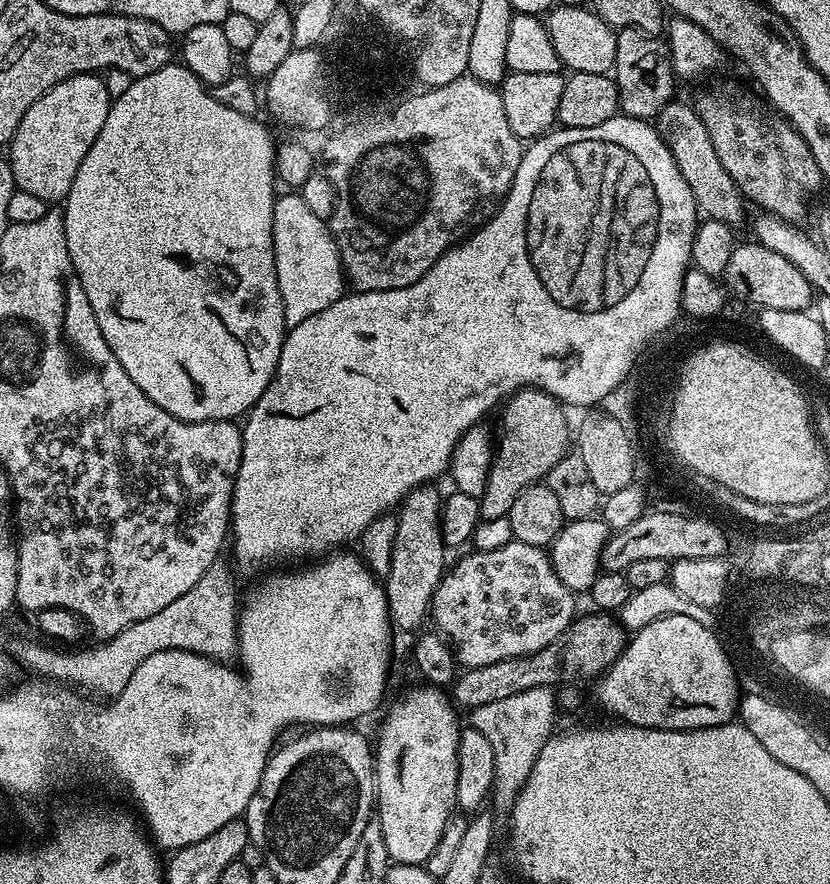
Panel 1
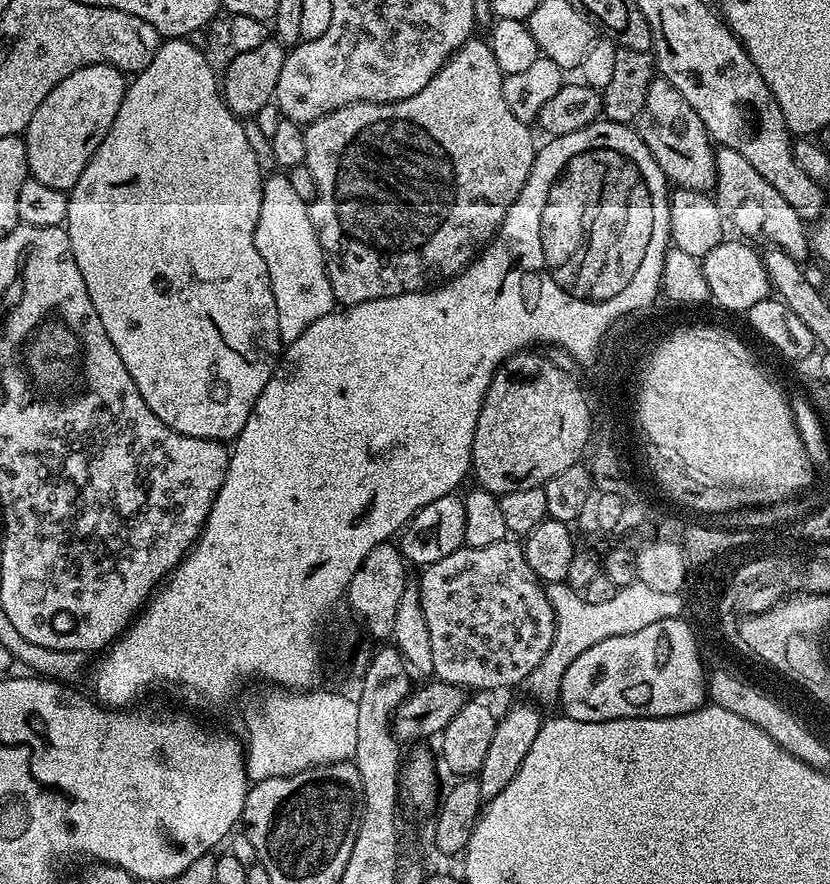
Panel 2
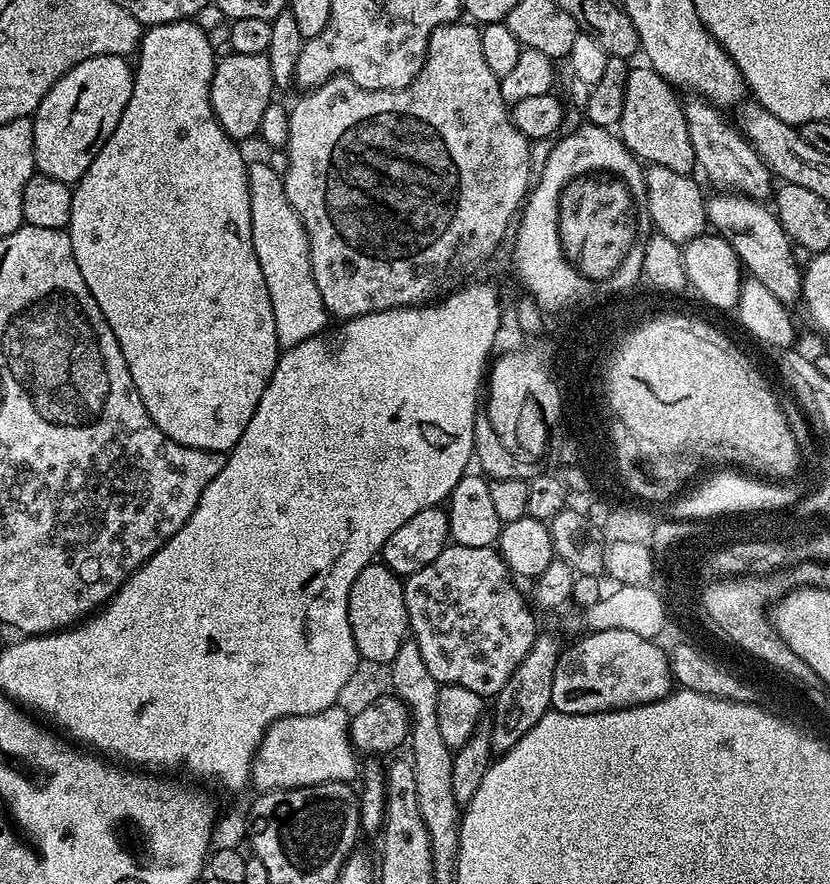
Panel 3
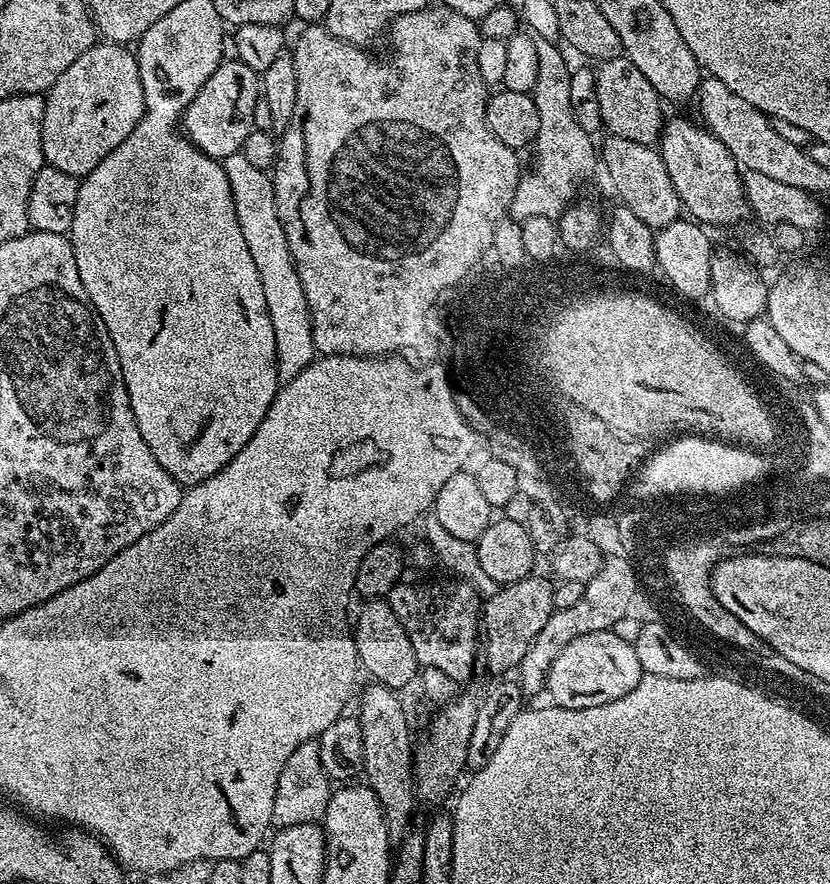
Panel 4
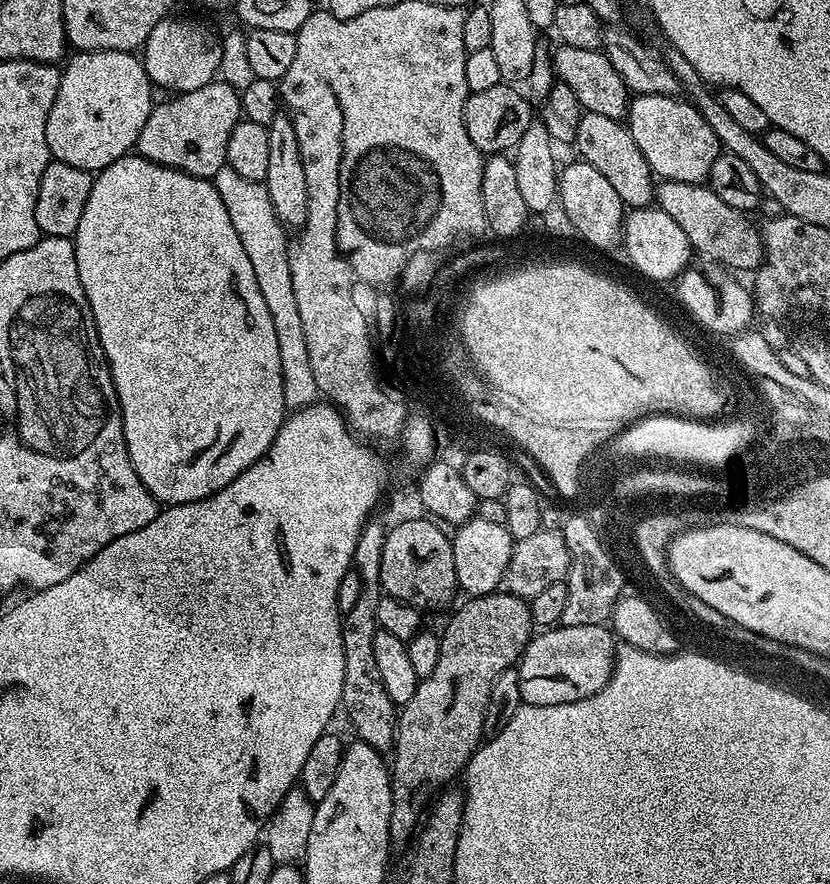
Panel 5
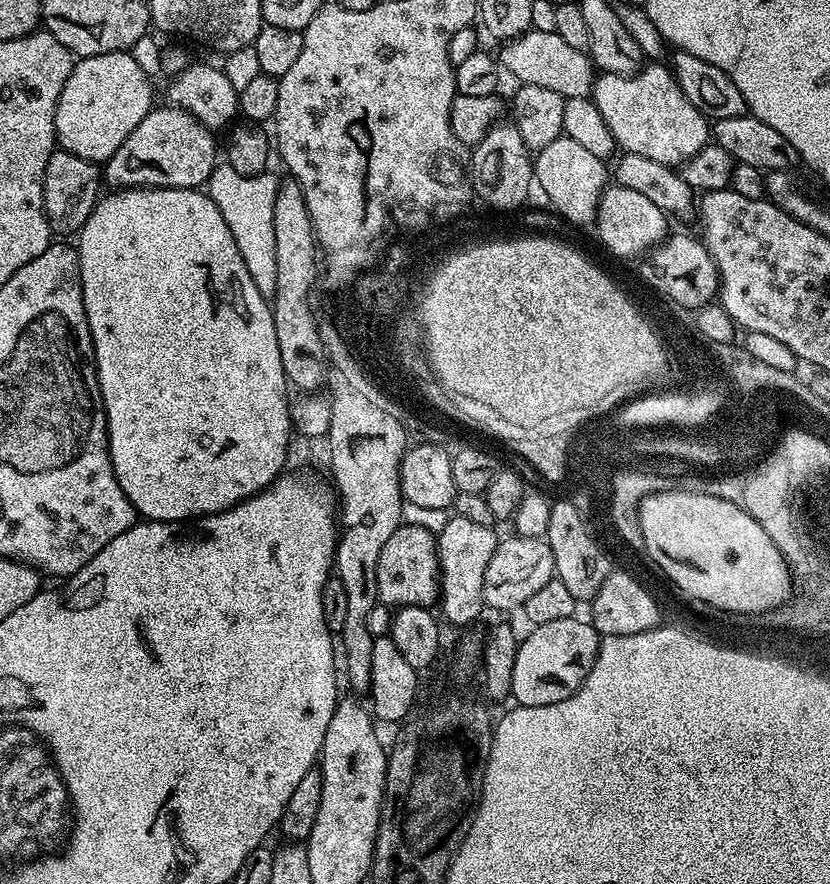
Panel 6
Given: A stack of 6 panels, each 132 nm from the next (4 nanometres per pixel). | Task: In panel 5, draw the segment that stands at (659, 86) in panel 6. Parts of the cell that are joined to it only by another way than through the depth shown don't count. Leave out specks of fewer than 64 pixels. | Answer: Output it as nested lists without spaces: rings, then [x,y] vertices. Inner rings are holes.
[[[646,94],[645,96],[633,95],[628,105],[628,115],[626,117],[626,127],[628,132],[634,138],[634,142],[638,142],[638,150],[642,150],[642,154],[646,158],[646,162],[650,166],[653,177],[659,178],[661,181],[673,180],[674,182],[690,182],[691,184],[704,184],[710,174],[710,168],[714,166],[714,158],[718,158],[721,154],[722,147],[718,138],[714,134],[714,130],[707,125],[706,120],[699,113],[699,110],[687,99],[677,96],[663,96],[662,94]]]

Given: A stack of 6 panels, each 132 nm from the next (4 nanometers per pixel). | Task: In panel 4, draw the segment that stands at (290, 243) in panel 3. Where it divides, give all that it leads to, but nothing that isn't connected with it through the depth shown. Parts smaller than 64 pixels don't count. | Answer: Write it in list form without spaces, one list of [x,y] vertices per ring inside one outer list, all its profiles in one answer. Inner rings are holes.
[[[241,150],[230,154],[222,163],[236,203],[238,226],[242,226],[250,258],[254,258],[254,266],[258,266],[258,278],[262,278],[266,310],[270,310],[270,323],[274,325],[276,378],[283,382],[300,374],[318,355],[312,333],[312,315],[306,302],[306,290],[302,290],[302,278],[298,278],[296,263],[290,254],[284,221],[280,219],[280,205],[274,198],[272,177],[246,153]]]

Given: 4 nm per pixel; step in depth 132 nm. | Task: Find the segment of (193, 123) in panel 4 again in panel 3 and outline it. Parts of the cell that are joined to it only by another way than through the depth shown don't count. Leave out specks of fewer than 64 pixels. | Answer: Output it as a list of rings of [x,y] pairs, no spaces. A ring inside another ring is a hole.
[[[232,52],[228,56],[221,55],[212,71],[210,85],[210,102],[216,115],[216,121],[226,130],[231,140],[245,142],[260,131],[262,114],[266,114],[266,106],[274,103],[274,85],[270,74],[270,62],[267,55],[238,54]]]

